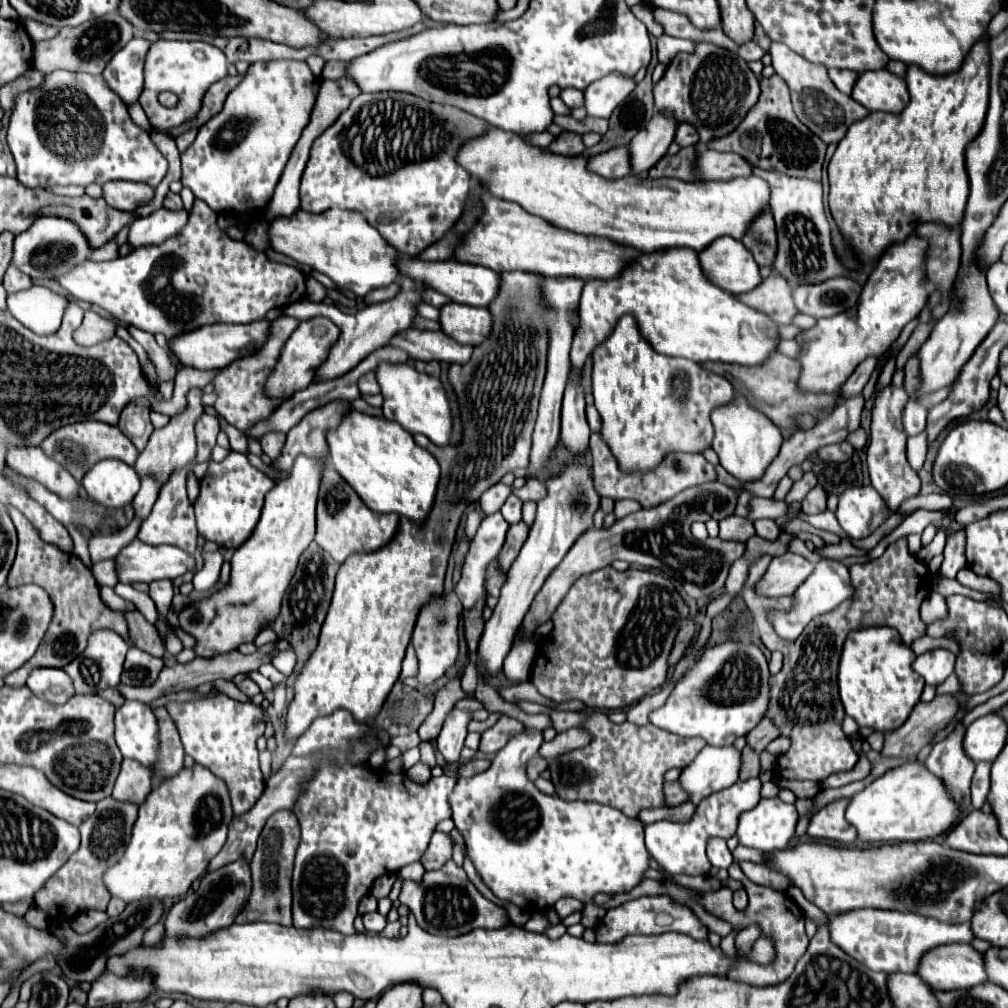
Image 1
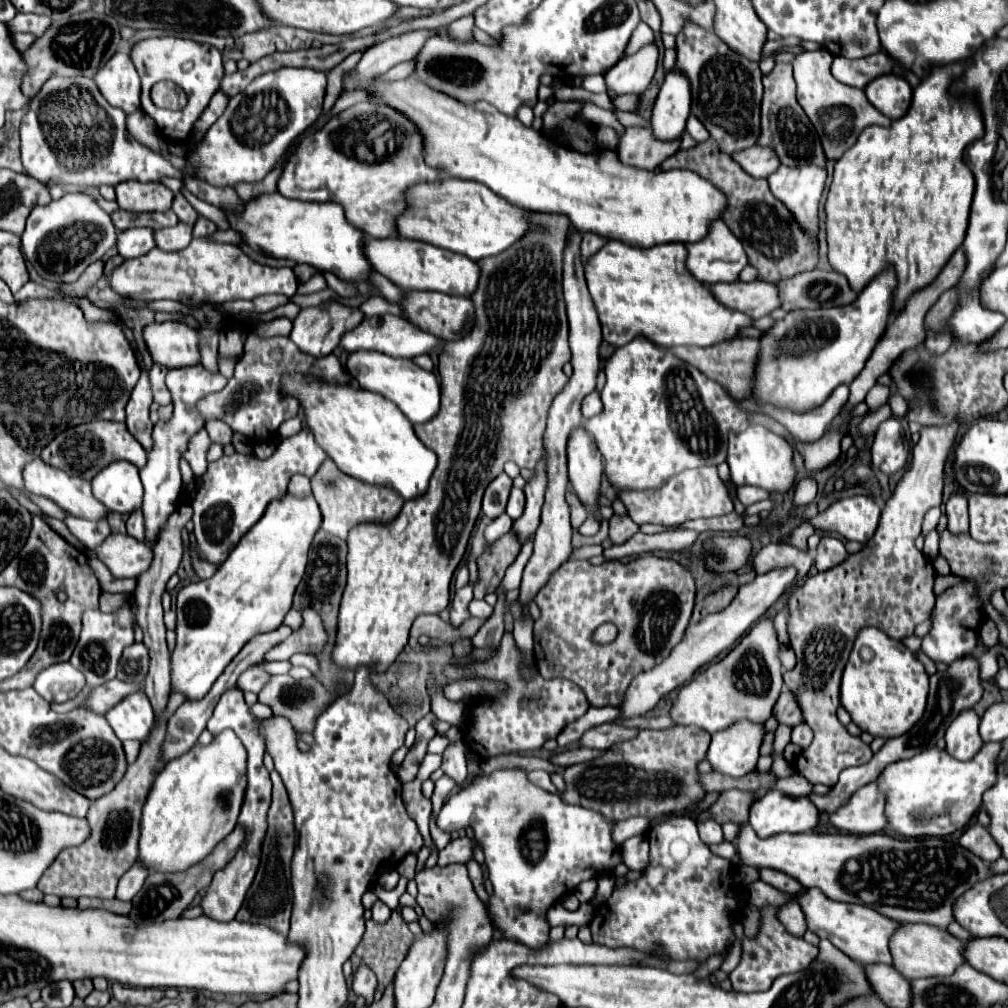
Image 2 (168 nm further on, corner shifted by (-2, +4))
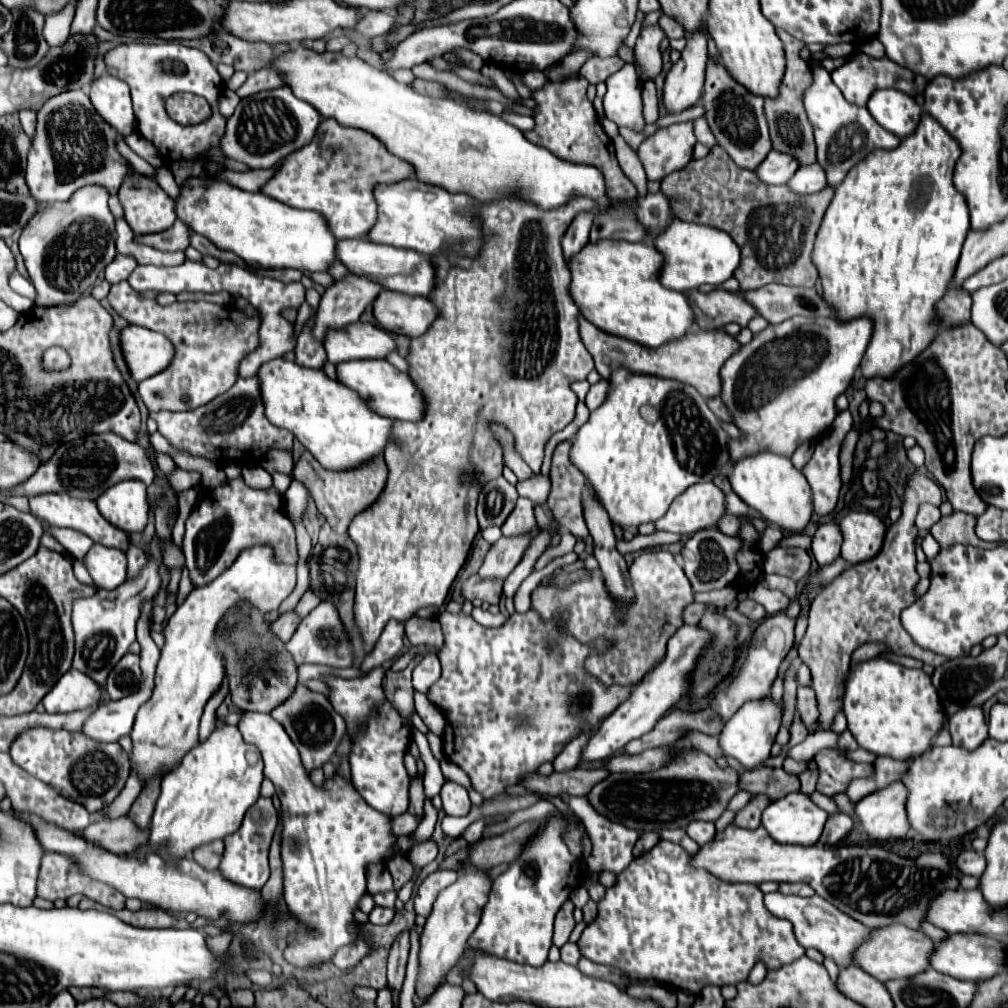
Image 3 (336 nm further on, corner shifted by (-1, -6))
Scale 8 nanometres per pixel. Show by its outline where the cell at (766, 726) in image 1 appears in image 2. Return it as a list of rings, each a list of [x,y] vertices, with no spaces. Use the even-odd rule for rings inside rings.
[[[783,692],[773,708],[773,716],[777,718],[779,724],[785,724],[785,726],[795,726],[795,724],[801,724],[801,716],[799,716],[799,706],[795,704],[795,698],[789,694],[789,692]]]

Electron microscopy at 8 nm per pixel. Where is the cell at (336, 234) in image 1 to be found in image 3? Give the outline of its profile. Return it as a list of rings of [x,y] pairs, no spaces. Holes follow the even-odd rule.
[[[198,176],[180,186],[174,212],[192,232],[206,236],[220,250],[230,250],[256,268],[328,270],[336,260],[336,238],[318,212],[290,208],[260,192],[246,192],[226,180]]]

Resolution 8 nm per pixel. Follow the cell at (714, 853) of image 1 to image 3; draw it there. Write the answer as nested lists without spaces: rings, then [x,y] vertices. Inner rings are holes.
[[[696,820],[696,822],[690,822],[690,824],[686,826],[686,834],[688,834],[694,842],[698,842],[698,844],[702,846],[702,844],[710,842],[710,838],[714,838],[716,828],[714,828],[714,822]]]

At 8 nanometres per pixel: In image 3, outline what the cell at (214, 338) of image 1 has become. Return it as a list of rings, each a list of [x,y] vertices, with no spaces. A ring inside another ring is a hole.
[[[126,326],[120,332],[120,348],[130,376],[136,382],[164,370],[174,356],[174,346],[170,346],[166,336],[140,326]]]

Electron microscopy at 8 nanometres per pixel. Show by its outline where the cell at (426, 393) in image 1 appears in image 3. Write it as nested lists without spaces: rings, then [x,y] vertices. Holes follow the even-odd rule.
[[[354,360],[354,362],[342,362],[336,366],[338,382],[342,382],[346,388],[354,390],[376,414],[386,418],[398,418],[398,420],[410,420],[416,422],[422,418],[424,410],[424,398],[418,392],[416,386],[412,386],[412,380],[408,374],[396,370],[386,360]]]

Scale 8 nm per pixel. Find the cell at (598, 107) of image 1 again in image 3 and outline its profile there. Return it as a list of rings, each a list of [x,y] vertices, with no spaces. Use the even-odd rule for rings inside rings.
[[[660,24],[644,26],[638,40],[636,40],[636,58],[642,66],[642,72],[648,78],[654,78],[662,70],[662,56],[660,56],[660,42],[666,38]]]

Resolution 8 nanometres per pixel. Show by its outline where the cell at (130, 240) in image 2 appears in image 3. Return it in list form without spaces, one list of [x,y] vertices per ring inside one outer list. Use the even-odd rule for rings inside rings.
[[[118,254],[118,258],[114,258],[114,262],[110,262],[110,266],[106,266],[106,280],[110,284],[118,284],[118,282],[126,280],[134,268],[136,268],[136,260],[132,256]]]

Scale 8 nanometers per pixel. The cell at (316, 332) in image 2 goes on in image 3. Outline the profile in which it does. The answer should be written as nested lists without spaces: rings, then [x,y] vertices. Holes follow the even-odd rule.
[[[346,274],[342,280],[334,280],[321,296],[316,326],[312,330],[314,338],[324,340],[324,330],[358,322],[364,308],[380,294],[380,290],[382,286],[378,282],[356,274]]]

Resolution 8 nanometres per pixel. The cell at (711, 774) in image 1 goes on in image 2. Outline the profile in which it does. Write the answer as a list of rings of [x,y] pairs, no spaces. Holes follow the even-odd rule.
[[[735,724],[727,732],[713,734],[707,760],[713,772],[723,776],[745,776],[757,766],[759,746],[763,740],[763,724]]]

